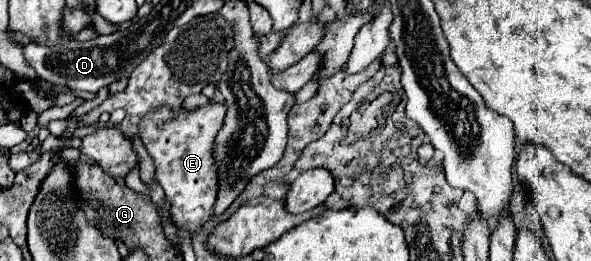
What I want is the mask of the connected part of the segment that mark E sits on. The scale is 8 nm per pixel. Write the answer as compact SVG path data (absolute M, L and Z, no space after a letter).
M209 102L193 112L175 112L167 106L145 114L139 122L143 144L155 162L155 178L171 200L171 214L179 228L191 234L201 230L213 214L217 198L217 160L213 156L215 138L223 128L225 102Z

